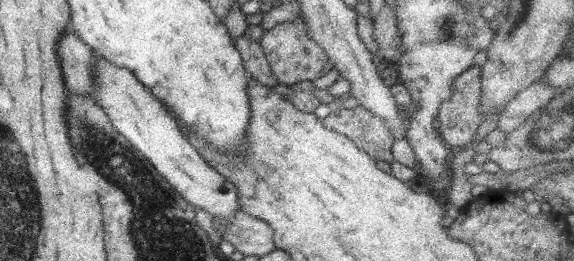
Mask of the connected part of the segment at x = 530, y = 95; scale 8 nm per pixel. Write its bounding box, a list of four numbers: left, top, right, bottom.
[497,83,558,134]

